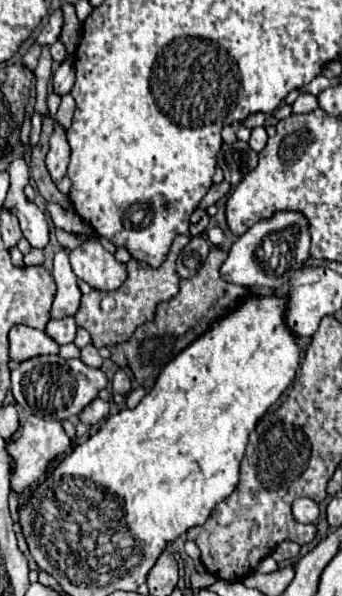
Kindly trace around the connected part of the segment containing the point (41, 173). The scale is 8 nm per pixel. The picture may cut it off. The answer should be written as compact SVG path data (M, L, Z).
M47 116L43 118L43 130L41 130L41 140L39 144L33 148L31 152L31 176L37 184L37 190L41 192L41 196L47 200L47 202L55 202L59 204L61 208L69 208L69 196L59 192L57 186L53 184L47 168L45 168L45 156L47 156L47 150L49 150L49 138L53 134L53 120Z

